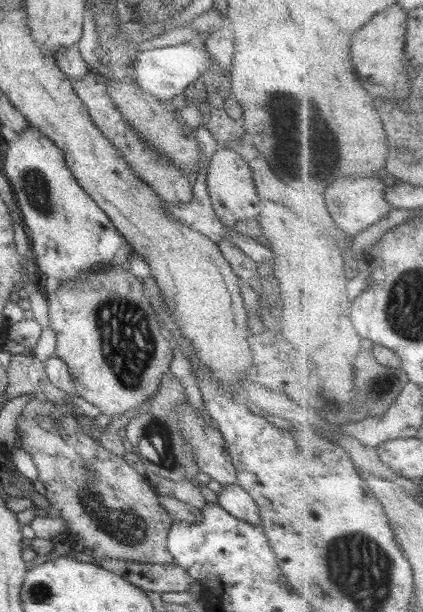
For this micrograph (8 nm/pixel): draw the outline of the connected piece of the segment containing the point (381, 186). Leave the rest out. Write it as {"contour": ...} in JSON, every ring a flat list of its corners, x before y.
{"contour":[[378,175,371,177,345,176,337,180,332,186,329,186,324,197,326,203,329,203,329,212,335,217,337,225,351,234,353,237,359,237,363,231,371,229,383,219,389,219,389,215,397,208,389,203,388,187,379,178]]}

